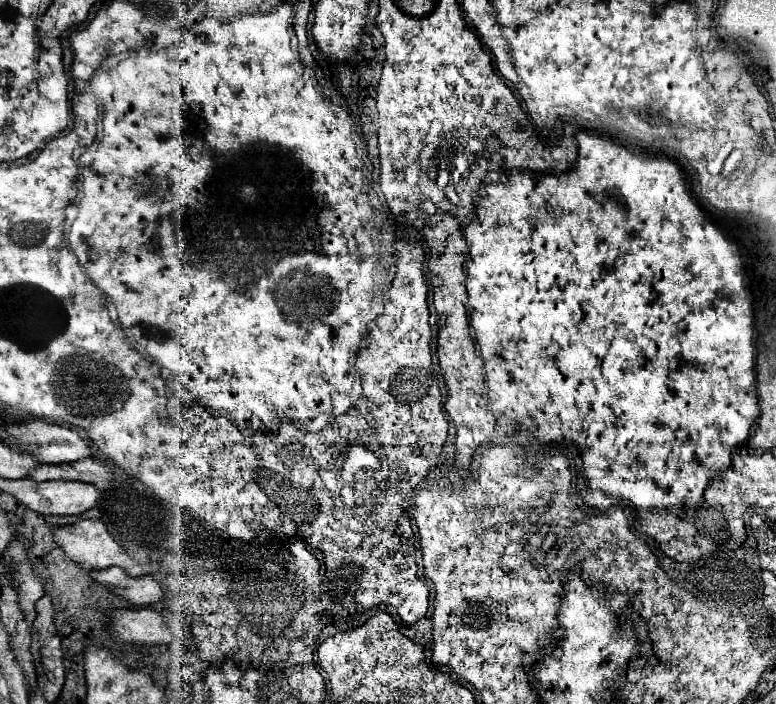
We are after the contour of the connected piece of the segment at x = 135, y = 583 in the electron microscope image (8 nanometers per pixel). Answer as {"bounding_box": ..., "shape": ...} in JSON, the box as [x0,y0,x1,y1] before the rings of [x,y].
{"bounding_box":[91,568,165,606],"shape":[[[113,568],[107,570],[97,570],[91,574],[97,582],[101,582],[103,586],[111,588],[111,592],[115,592],[121,598],[127,598],[131,604],[135,606],[147,606],[147,604],[155,604],[159,602],[165,592],[161,588],[161,584],[151,578],[151,576],[143,576],[143,578],[131,578],[127,574],[113,572]]]}

